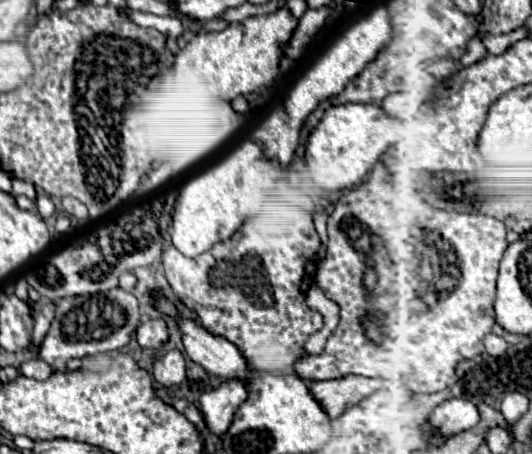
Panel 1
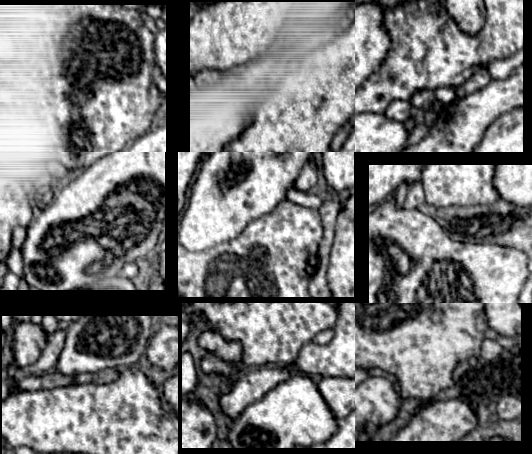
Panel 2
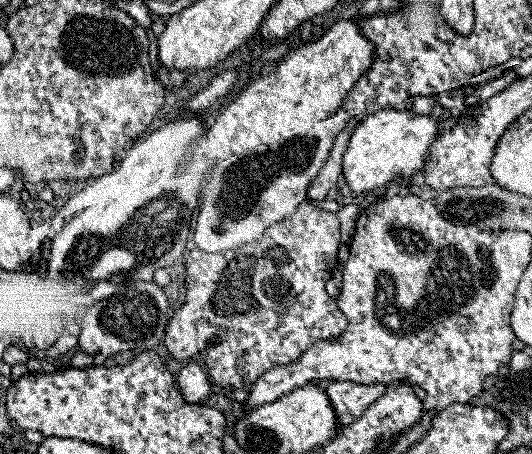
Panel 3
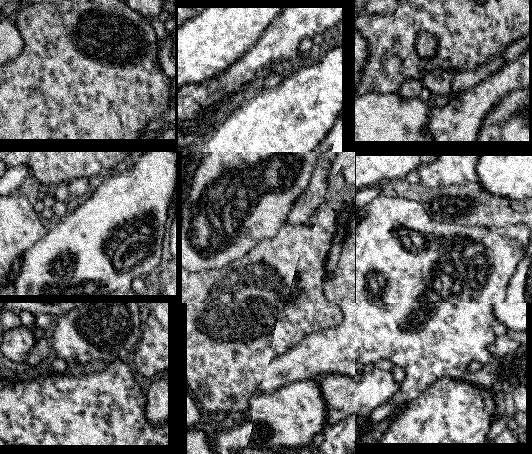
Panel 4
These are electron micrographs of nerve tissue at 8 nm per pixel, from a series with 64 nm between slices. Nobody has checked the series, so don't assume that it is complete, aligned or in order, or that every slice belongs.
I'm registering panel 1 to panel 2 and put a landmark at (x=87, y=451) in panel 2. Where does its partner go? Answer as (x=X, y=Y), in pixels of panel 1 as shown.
(x=81, y=441)

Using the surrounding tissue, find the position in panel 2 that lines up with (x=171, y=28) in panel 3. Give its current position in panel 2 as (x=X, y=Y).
(x=200, y=24)

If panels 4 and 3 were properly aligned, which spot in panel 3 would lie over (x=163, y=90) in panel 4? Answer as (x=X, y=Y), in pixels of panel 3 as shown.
(x=155, y=95)

